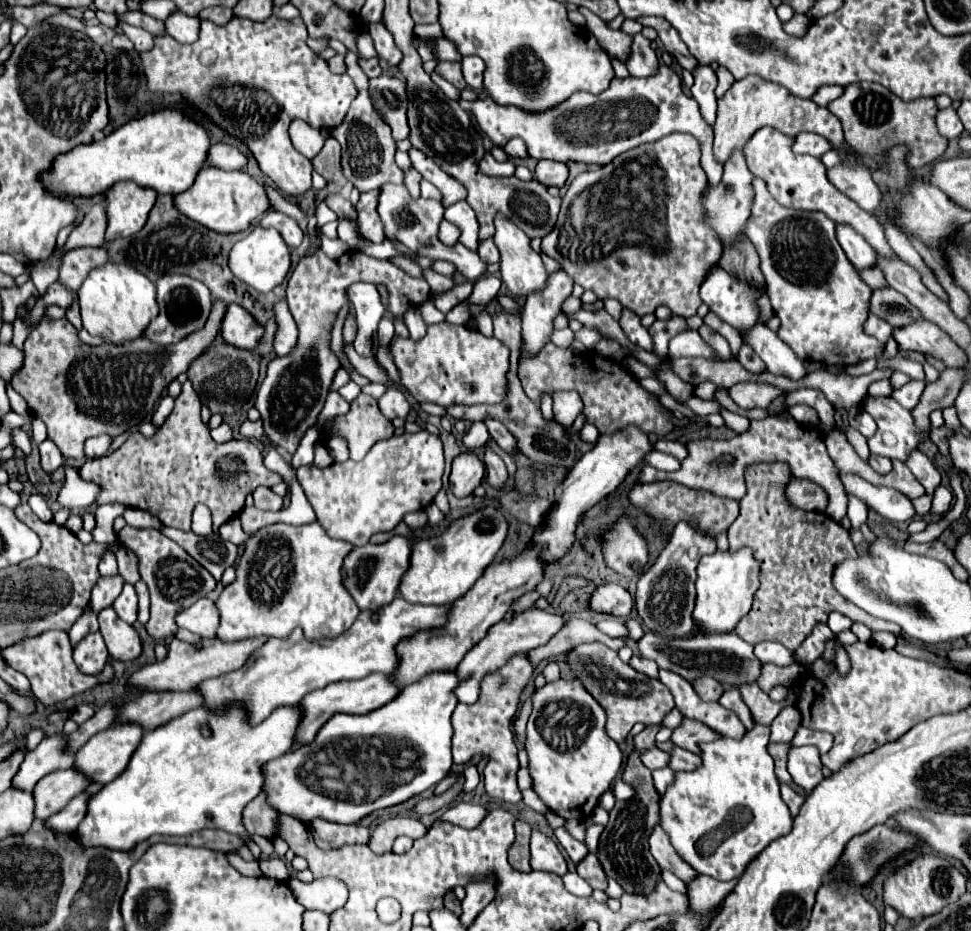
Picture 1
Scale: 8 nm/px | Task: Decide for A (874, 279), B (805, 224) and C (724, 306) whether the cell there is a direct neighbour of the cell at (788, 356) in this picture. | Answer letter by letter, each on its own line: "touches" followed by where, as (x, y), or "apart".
A: apart
B: touches (789, 347)
C: touches (749, 330)

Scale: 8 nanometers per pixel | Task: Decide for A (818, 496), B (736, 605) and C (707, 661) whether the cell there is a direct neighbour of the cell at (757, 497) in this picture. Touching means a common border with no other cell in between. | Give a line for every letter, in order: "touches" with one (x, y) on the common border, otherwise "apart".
A: touches (794, 505)
B: touches (758, 578)
C: touches (743, 639)

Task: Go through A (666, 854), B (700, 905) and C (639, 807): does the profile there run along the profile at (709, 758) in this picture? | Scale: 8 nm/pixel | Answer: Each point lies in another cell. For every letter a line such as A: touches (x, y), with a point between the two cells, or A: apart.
A: touches (676, 851)
B: touches (716, 879)
C: touches (658, 809)

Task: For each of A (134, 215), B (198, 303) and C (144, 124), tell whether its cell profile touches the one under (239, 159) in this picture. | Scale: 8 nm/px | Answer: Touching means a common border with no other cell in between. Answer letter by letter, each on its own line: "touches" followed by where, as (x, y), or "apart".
A: apart
B: apart
C: touches (208, 155)

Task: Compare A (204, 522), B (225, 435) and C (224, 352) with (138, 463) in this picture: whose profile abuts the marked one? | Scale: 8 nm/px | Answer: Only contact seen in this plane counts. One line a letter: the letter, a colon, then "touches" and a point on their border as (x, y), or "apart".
A: touches (209, 511)
B: touches (218, 442)
C: touches (195, 392)

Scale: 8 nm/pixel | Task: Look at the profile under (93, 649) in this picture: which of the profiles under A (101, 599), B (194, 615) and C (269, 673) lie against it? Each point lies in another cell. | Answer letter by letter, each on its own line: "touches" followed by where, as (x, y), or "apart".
A: apart
B: apart
C: apart

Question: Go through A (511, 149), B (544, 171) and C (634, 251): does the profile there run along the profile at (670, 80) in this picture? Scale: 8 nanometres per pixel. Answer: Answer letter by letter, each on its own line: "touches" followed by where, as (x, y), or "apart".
A: touches (523, 141)
B: touches (552, 160)
C: touches (656, 141)

